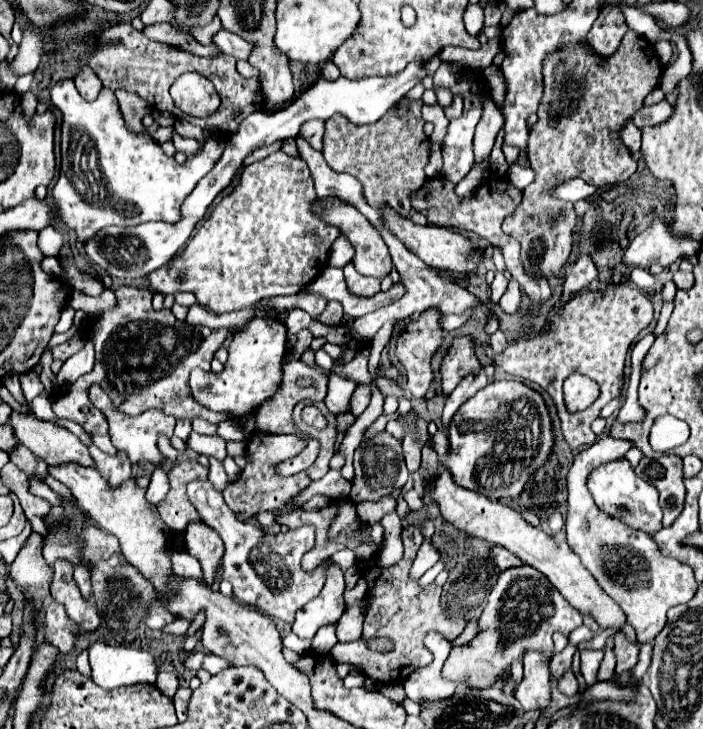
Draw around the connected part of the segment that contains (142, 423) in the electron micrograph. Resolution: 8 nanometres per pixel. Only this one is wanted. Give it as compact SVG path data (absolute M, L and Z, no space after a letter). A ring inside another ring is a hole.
M96 385L90 389L90 399L108 417L108 423L110 423L110 439L112 439L112 443L114 443L116 449L120 449L120 451L124 451L128 455L130 463L144 463L146 461L146 463L150 463L154 467L158 467L158 465L164 463L164 455L158 449L158 439L160 437L172 437L172 431L174 431L174 425L176 425L176 419L174 417L168 417L168 415L164 415L162 411L156 411L156 409L144 411L138 417L128 417L128 415L116 411L116 407L112 407L108 403L108 395L104 395L104 391L98 389Z

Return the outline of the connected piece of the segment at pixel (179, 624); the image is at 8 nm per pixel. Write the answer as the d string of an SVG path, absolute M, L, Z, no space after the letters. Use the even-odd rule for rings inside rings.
M176 619L174 623L170 623L166 629L162 629L164 633L174 633L174 635L186 635L190 629L190 621L184 621L184 619Z

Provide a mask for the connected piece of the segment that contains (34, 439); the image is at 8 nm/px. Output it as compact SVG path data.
M12 411L10 425L18 441L48 465L74 461L80 465L94 467L88 455L88 447L66 427L38 419L34 413L20 411Z

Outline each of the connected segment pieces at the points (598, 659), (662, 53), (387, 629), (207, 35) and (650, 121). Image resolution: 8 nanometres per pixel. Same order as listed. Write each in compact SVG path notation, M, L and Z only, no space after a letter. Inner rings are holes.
M584 649L582 651L582 675L586 679L586 685L592 687L594 685L594 677L598 677L598 667L604 659L604 649Z
M658 41L658 43L654 43L654 49L656 49L662 63L670 61L670 57L672 57L672 43L670 41Z
M404 527L402 531L402 543L404 543L404 557L400 563L396 563L394 567L388 569L380 569L374 559L376 553L370 561L364 561L360 565L360 573L364 579L368 579L368 591L372 593L372 605L366 611L366 619L364 619L364 633L358 641L352 643L336 643L330 649L330 655L336 663L354 663L358 667L362 667L360 671L368 677L372 677L376 683L384 685L384 683L398 683L402 679L406 679L416 667L424 667L432 661L432 653L424 647L424 637L430 631L440 631L444 633L446 639L456 639L466 621L464 619L448 619L440 607L440 587L428 585L426 589L420 589L418 583L408 579L408 569L416 557L416 551L420 549L424 541L424 535L420 531L420 527ZM372 639L388 639L394 647L390 653L380 653L380 651L372 651L368 647L368 643Z
M216 15L212 20L212 23L208 23L206 27L194 27L190 29L190 33L196 37L196 40L203 45L213 44L213 36L221 28L221 21Z
M662 99L656 105L642 107L640 111L636 111L634 117L632 117L632 121L642 131L644 127L656 127L660 123L666 123L672 117L672 113L674 113L674 107L666 99Z

